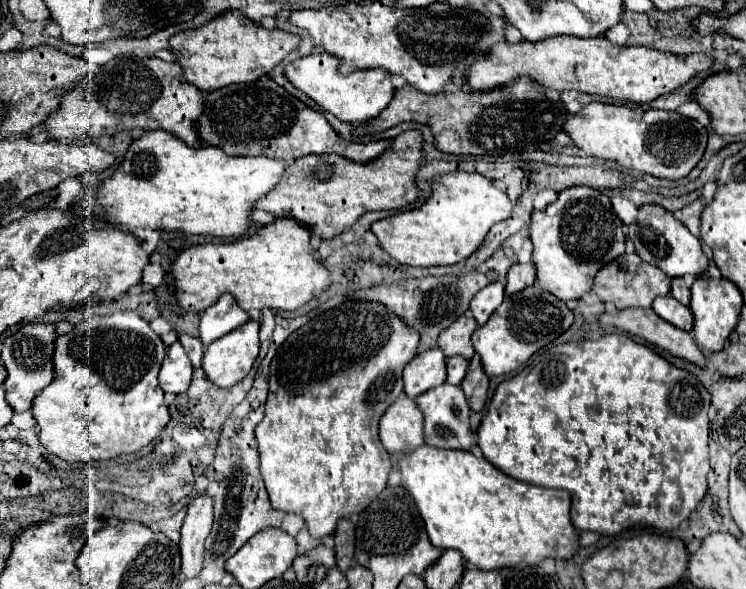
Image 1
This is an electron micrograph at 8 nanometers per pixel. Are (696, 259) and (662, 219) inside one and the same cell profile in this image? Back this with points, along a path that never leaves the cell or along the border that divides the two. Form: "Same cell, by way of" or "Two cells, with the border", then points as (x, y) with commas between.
Same cell, by way of (676, 244), (672, 234)

